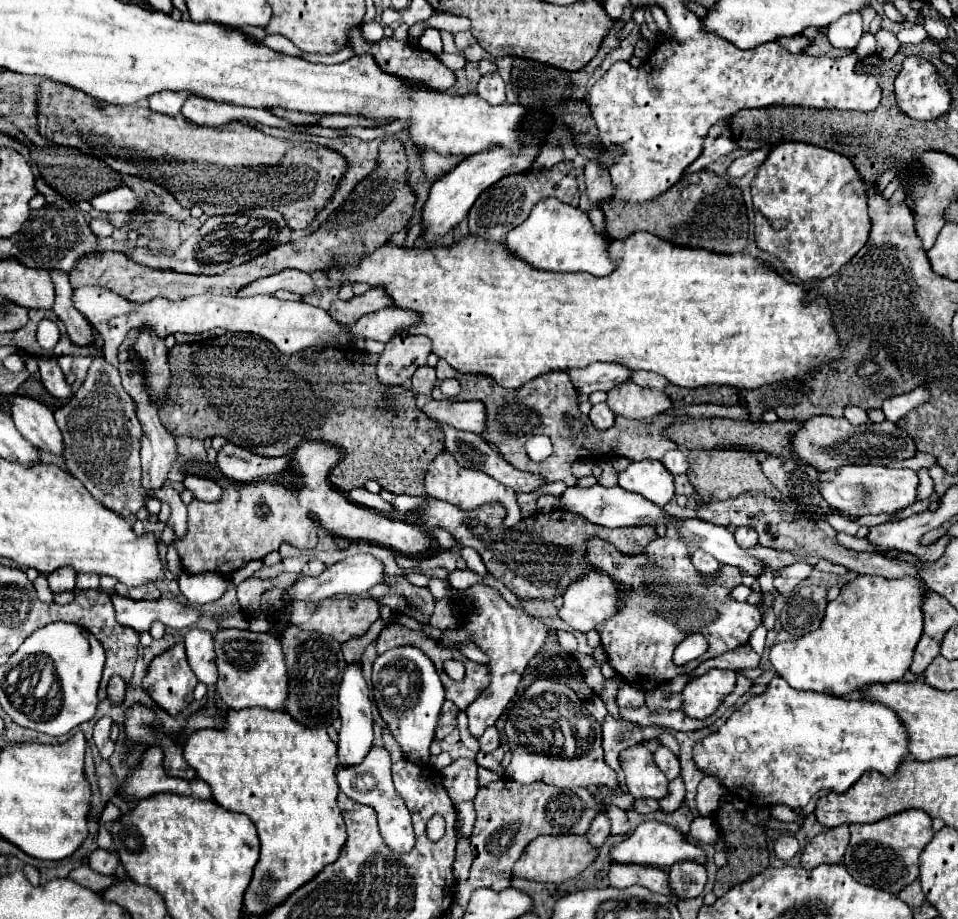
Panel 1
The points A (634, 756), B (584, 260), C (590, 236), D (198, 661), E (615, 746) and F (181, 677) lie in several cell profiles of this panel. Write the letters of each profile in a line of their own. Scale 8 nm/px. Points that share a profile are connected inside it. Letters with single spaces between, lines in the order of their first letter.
A
B C
D
E
F

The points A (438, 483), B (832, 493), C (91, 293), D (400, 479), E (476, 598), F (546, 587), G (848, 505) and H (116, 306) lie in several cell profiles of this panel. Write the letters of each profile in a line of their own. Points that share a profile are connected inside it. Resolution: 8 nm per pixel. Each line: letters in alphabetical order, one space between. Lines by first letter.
A
B G
C H
D
E
F

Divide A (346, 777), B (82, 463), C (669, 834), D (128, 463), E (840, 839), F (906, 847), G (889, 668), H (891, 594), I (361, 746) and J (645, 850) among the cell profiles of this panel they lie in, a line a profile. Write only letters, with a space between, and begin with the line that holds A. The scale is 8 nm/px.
A
B D
C J
E
F
G H
I

